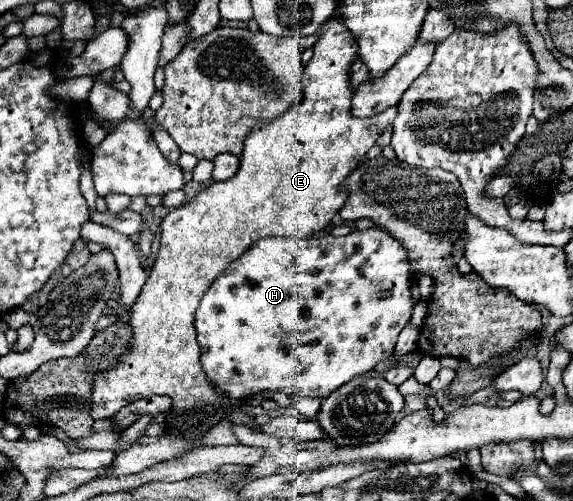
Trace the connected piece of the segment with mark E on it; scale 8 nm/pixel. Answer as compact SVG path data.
M332 16L320 32L314 44L314 56L304 68L300 78L302 100L280 114L274 120L258 120L256 128L244 140L244 152L240 156L238 172L224 180L212 182L206 190L202 190L190 204L182 208L174 208L162 222L162 238L156 262L150 270L150 276L132 304L130 324L134 330L132 348L128 354L120 358L120 364L114 370L100 372L94 378L94 392L92 392L92 416L94 418L108 418L114 416L122 406L128 402L164 394L174 400L172 414L166 420L170 436L184 436L192 438L194 444L202 440L206 430L224 418L222 410L222 396L214 392L204 370L200 368L200 346L196 344L196 328L194 328L194 312L198 302L214 282L218 274L228 268L232 260L238 260L256 240L264 236L290 236L290 238L310 238L312 234L320 232L328 226L332 216L344 206L348 192L342 188L344 180L356 170L360 158L374 146L382 130L394 122L398 114L396 106L384 110L374 118L356 118L352 116L352 96L354 88L350 84L352 62L356 60L356 42L348 28L344 28L344 20L340 16Z

